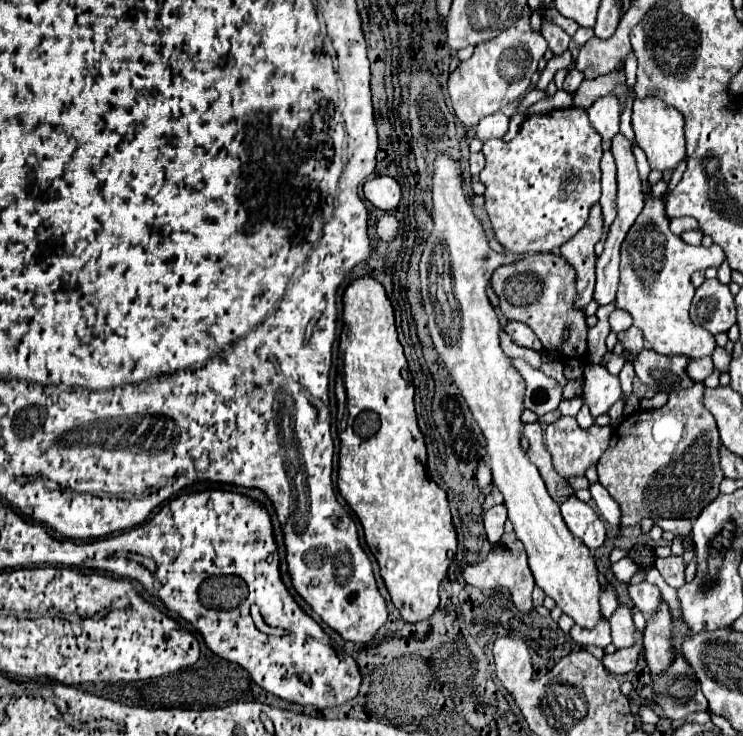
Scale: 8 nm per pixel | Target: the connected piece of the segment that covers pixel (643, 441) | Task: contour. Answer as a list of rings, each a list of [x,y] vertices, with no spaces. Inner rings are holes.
[[[700,382],[684,390],[672,390],[666,406],[648,412],[638,410],[636,414],[626,416],[614,430],[612,442],[596,466],[600,484],[620,506],[620,526],[634,526],[644,518],[696,518],[720,494],[718,486],[724,478],[718,456],[720,436],[712,414],[702,404],[702,394],[704,384]]]

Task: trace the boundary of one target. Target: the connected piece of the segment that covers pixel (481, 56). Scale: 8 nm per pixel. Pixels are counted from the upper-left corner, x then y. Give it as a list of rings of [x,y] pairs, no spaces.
[[[524,6],[524,16],[520,16],[512,28],[504,30],[490,42],[478,44],[472,58],[462,62],[460,68],[448,78],[448,92],[456,116],[468,128],[474,128],[480,118],[498,112],[506,104],[524,96],[530,88],[530,78],[538,70],[538,62],[548,50],[548,42],[540,32],[530,26],[532,10]]]

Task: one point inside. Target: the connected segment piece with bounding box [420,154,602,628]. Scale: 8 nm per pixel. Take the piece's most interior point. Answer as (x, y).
(456, 265)

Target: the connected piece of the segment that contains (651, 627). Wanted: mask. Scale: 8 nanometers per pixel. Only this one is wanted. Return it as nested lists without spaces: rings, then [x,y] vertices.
[[[662,600],[660,610],[646,620],[644,630],[644,654],[652,676],[662,674],[674,660],[672,652],[672,614],[668,604]]]

